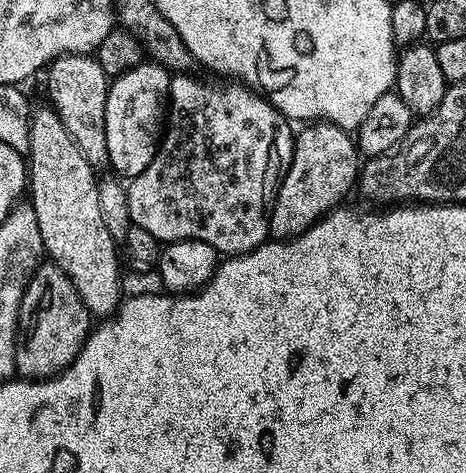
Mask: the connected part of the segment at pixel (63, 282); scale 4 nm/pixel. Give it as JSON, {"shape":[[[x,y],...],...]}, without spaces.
{"shape":[[[41,267],[33,277],[30,296],[36,299],[36,313],[29,324],[27,321],[22,343],[16,350],[16,372],[33,382],[58,376],[71,368],[94,328],[94,317],[72,285],[72,279],[59,267],[51,267]]]}

